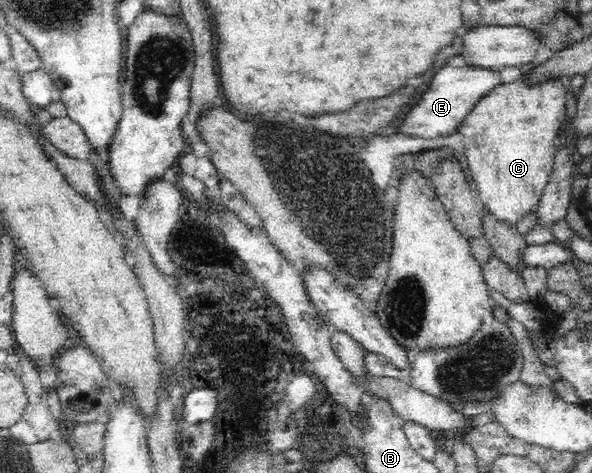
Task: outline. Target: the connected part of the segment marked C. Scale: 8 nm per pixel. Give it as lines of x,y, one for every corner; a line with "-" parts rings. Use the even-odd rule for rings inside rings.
529,63
520,67
522,75
512,82
500,81
482,98
475,102
474,108
463,118
459,126
462,143
472,179
477,184
474,190
478,202
488,208
500,221
516,225
529,212
536,210
542,197
544,187
550,180
556,156
557,138
560,126
566,116
566,86
558,75
550,75
536,82
530,82
528,76
537,67

